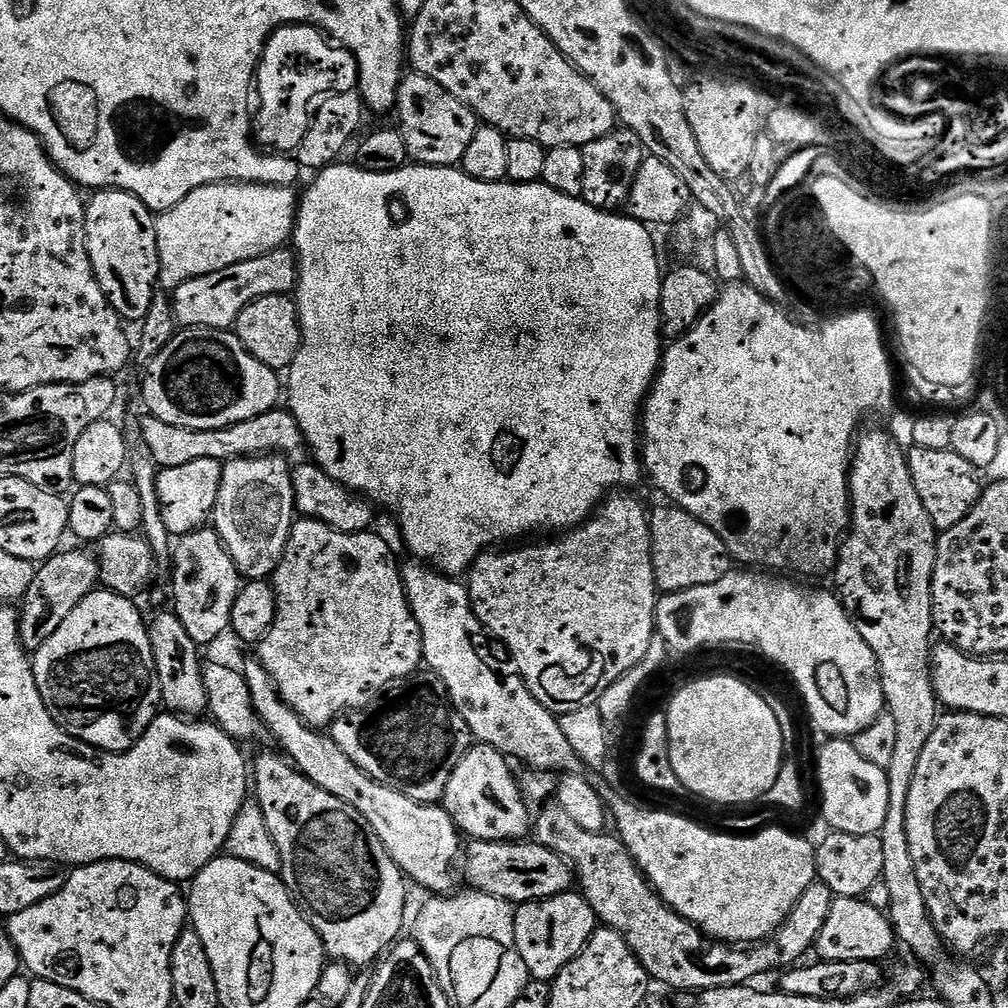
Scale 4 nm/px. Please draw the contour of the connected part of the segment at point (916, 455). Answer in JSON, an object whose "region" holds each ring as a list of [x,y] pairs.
{"region":[[[915,446],[909,447],[906,467],[912,471],[914,486],[918,490],[918,498],[922,498],[922,506],[926,506],[926,514],[930,514],[932,525],[937,533],[950,530],[962,522],[970,514],[973,506],[980,501],[982,483],[981,473],[962,454],[946,450],[922,450]]]}

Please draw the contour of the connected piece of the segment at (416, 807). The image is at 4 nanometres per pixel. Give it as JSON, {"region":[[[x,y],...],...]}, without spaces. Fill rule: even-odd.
{"region":[[[252,658],[242,664],[246,678],[246,686],[250,686],[250,700],[254,702],[254,710],[260,721],[264,723],[267,733],[280,743],[279,749],[287,757],[293,768],[298,769],[307,780],[314,782],[326,794],[334,794],[334,798],[342,798],[362,818],[374,826],[374,834],[386,846],[390,858],[404,873],[413,885],[421,884],[428,894],[452,894],[457,891],[458,865],[462,860],[462,833],[450,814],[443,806],[419,804],[406,794],[394,790],[385,784],[379,784],[370,778],[361,768],[354,766],[346,754],[334,742],[331,735],[311,728],[280,697],[275,682],[270,674],[260,665],[259,659]],[[416,883],[416,884],[415,884]]]}

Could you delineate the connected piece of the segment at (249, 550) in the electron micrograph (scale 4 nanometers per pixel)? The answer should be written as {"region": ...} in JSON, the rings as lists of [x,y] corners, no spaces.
{"region":[[[280,454],[243,456],[237,460],[227,461],[223,465],[222,482],[218,490],[216,505],[212,507],[210,520],[222,538],[234,566],[240,571],[245,581],[268,580],[275,573],[288,545],[293,523],[298,516],[290,464],[284,460],[287,459]]]}

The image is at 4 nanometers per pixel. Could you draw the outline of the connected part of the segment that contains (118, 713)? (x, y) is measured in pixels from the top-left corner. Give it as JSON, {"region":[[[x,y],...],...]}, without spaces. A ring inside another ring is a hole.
{"region":[[[107,590],[92,592],[86,598],[82,598],[82,602],[78,602],[78,606],[74,606],[74,611],[67,616],[66,622],[62,622],[62,626],[58,626],[58,630],[54,630],[54,634],[49,640],[31,657],[38,694],[42,694],[42,702],[46,702],[46,710],[50,710],[54,722],[58,722],[58,726],[62,726],[62,730],[70,733],[75,740],[86,742],[90,746],[100,749],[101,752],[129,752],[146,734],[148,727],[156,721],[162,708],[158,670],[156,669],[156,659],[150,650],[148,626],[145,617],[140,617],[139,610],[132,604],[135,603],[129,597],[120,596],[116,592]]]}

